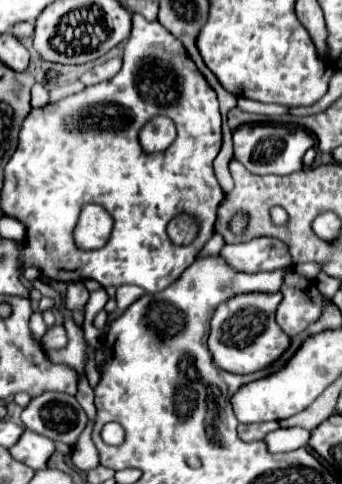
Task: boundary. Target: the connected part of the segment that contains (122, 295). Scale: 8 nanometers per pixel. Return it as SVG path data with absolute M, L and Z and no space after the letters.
M120 286L116 292L116 302L118 302L118 310L126 310L136 298L140 298L144 294L144 290L136 288L136 286Z

